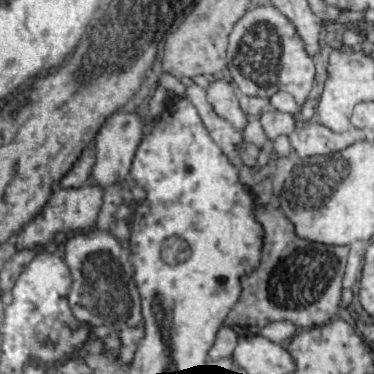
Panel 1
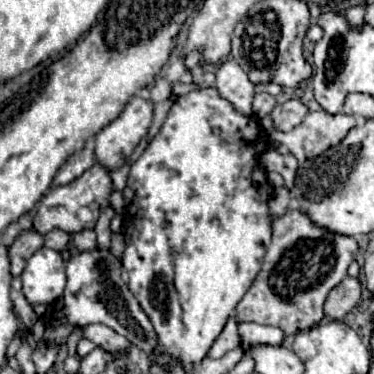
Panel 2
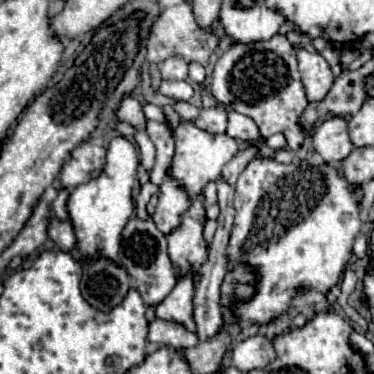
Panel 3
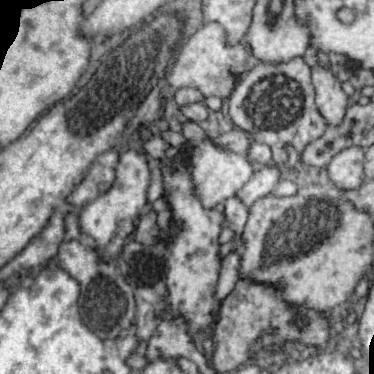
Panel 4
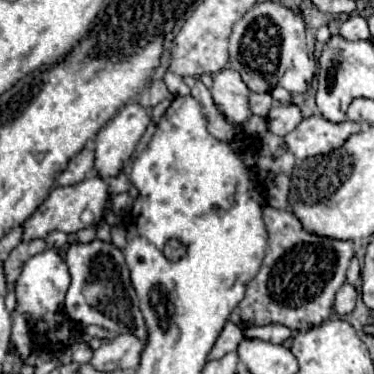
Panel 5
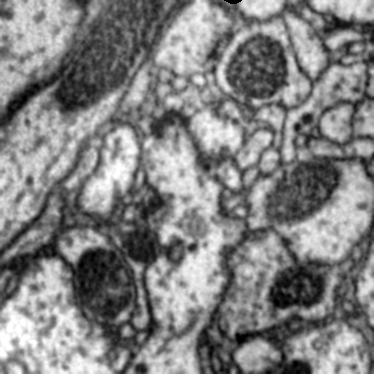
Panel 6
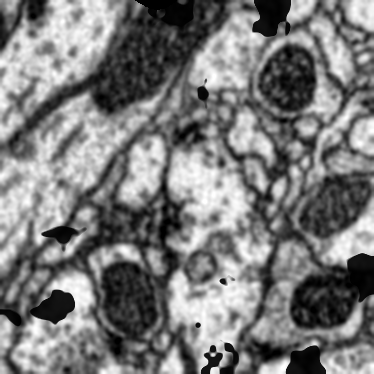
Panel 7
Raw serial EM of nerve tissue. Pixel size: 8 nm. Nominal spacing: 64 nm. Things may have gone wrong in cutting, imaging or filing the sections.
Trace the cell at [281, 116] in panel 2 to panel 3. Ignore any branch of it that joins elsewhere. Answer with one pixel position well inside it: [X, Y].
[233, 170]

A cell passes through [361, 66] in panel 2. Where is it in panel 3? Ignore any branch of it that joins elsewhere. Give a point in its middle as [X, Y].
[332, 143]

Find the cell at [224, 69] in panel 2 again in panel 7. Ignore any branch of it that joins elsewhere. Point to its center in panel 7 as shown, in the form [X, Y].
[245, 138]

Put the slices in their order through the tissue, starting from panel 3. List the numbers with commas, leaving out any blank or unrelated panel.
3, 4, 6, 7, 1, 5, 2

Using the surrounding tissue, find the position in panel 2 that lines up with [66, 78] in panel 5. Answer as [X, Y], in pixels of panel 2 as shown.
[66, 78]

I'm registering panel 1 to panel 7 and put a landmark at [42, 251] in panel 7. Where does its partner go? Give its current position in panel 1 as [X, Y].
[16, 240]

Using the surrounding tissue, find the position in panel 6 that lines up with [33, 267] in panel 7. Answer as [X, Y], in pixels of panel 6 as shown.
[8, 256]

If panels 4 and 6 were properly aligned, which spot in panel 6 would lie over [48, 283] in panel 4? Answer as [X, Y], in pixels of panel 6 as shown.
[45, 269]

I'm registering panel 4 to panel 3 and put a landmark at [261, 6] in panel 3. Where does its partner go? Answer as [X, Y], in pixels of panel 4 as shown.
[283, 37]

